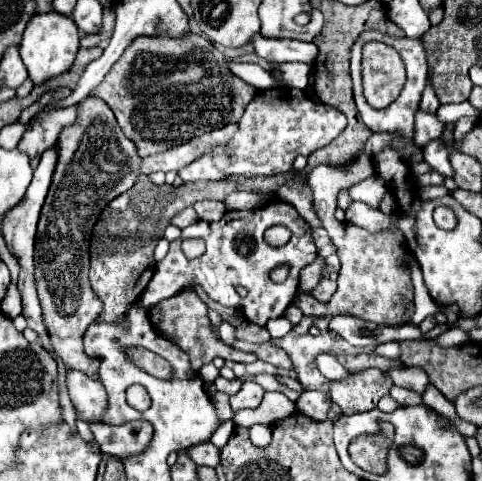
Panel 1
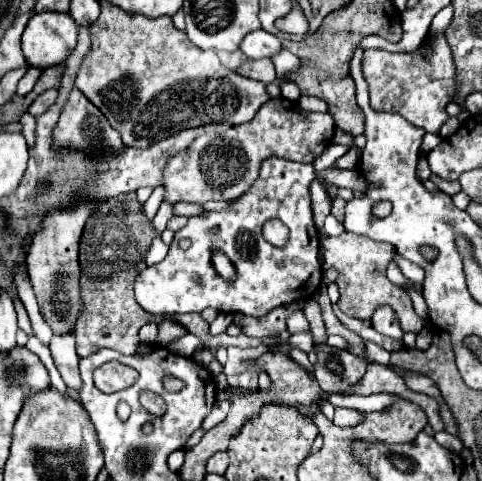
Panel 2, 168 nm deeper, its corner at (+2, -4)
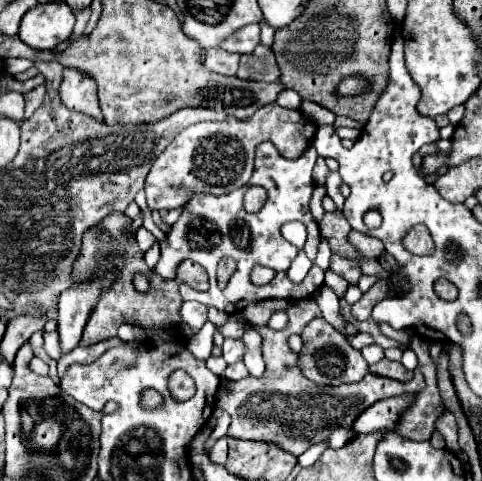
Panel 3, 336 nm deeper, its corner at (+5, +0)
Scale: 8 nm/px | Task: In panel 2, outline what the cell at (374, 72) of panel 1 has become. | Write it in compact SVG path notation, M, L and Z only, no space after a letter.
M441 34L435 44L425 42L423 48L415 54L395 54L387 50L365 50L363 52L363 76L369 86L369 104L377 112L399 112L413 126L423 128L425 132L439 134L439 128L447 122L445 104L457 90L455 66Z

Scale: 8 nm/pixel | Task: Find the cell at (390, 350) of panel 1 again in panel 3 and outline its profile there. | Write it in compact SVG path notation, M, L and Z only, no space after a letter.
M374 344L374 346L366 346L366 348L362 348L360 352L362 352L362 356L364 356L364 360L366 360L368 364L380 362L380 360L384 358L384 350L382 350L378 344Z

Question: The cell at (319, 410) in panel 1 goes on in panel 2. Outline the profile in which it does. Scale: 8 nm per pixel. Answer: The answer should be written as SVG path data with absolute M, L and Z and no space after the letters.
M335 408L333 424L337 424L337 426L353 426L359 420L363 420L363 412L349 410L349 408Z

